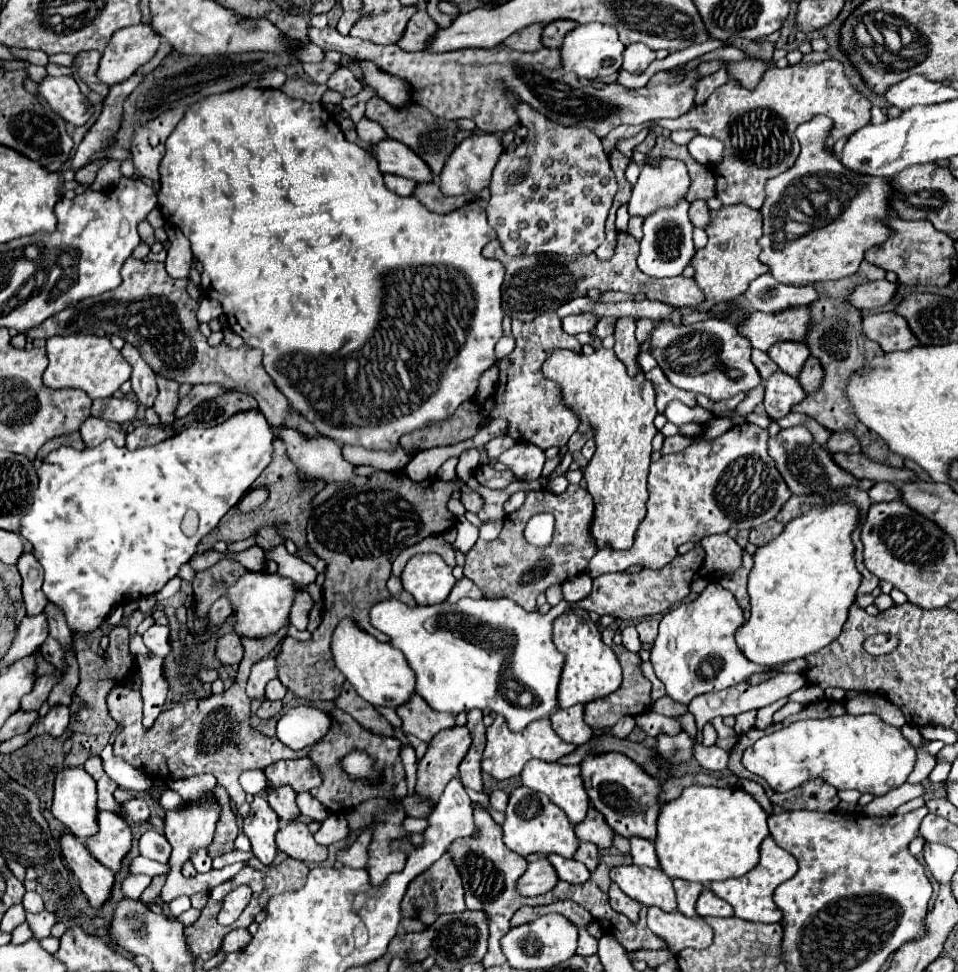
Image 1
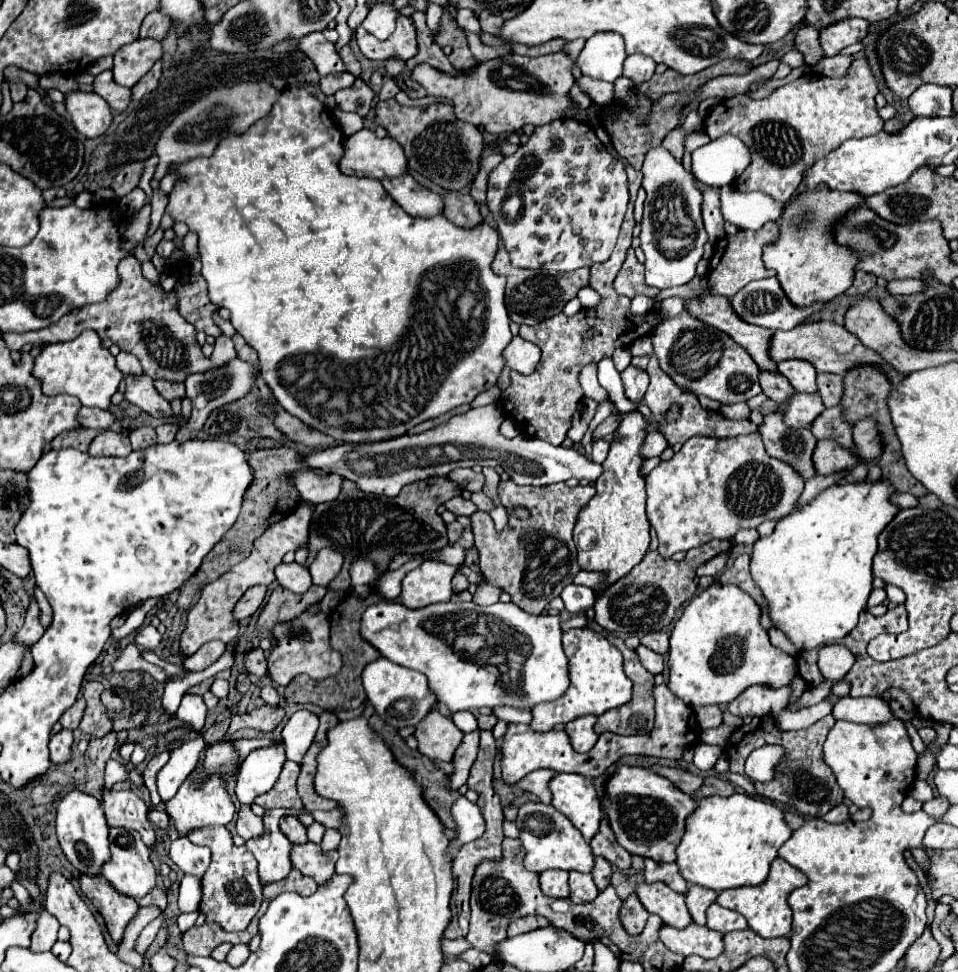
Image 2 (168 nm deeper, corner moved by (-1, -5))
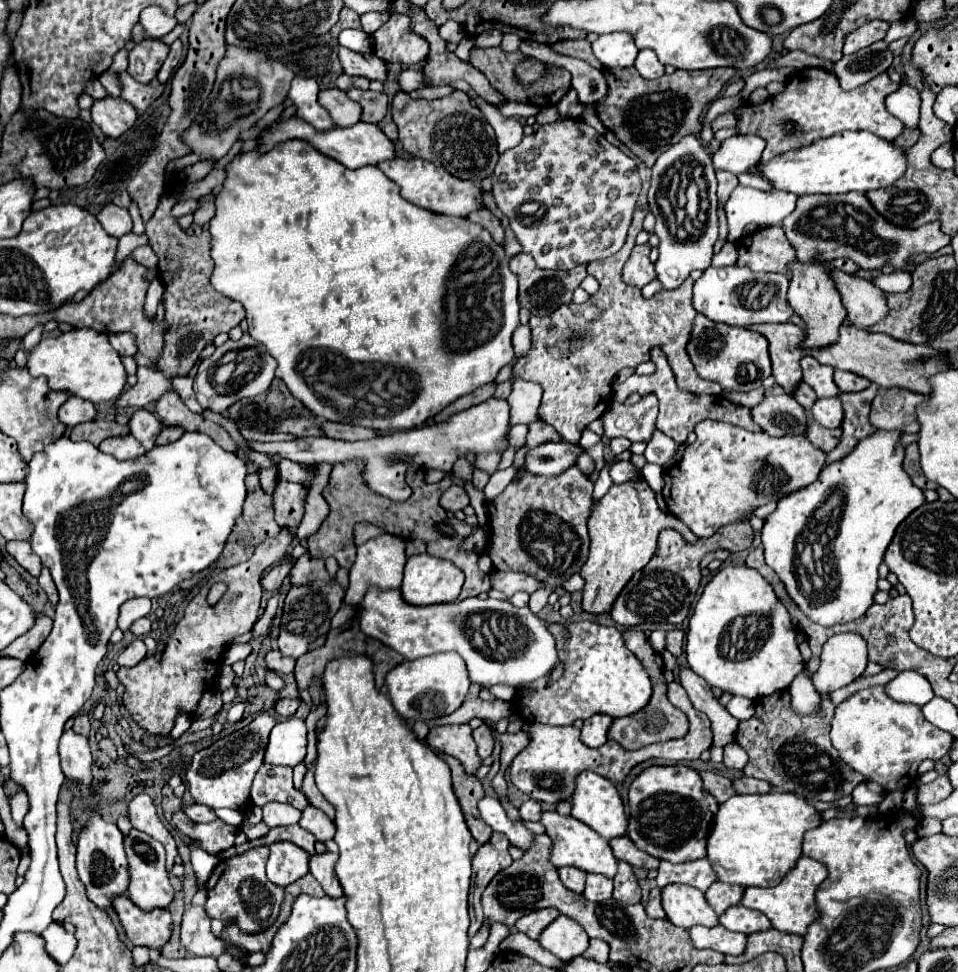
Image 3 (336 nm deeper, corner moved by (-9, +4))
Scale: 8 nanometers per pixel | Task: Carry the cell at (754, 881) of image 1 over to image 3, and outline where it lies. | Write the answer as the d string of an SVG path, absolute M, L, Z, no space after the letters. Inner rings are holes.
M800 857L796 861L796 867L792 871L788 871L788 875L784 875L784 879L774 885L774 887L748 887L744 889L744 899L740 901L744 907L762 911L774 929L784 931L784 933L796 933L796 935L804 935L806 927L818 917L816 911L816 903L814 903L814 891L816 887L824 881L824 877L828 875L826 867L810 857Z

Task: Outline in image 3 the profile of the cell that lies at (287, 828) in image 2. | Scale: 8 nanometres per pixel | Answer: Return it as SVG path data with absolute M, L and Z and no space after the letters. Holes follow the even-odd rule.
M298 823L296 825L284 825L284 827L272 827L270 833L264 837L264 839L254 839L254 841L246 841L244 845L234 845L230 847L228 851L224 851L222 859L228 859L232 855L238 855L238 853L244 853L246 849L250 847L258 847L258 845L270 845L270 843L276 843L276 841L292 841L296 843L298 847L302 847L306 853L314 855L314 853L324 853L326 851L326 845L320 843L310 831L302 829Z

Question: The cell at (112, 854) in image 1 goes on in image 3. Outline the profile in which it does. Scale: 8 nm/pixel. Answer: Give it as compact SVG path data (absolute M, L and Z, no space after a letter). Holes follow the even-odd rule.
M132 829L124 837L124 849L128 855L128 875L130 875L128 897L132 899L132 903L136 903L140 909L146 909L146 911L154 907L168 907L168 903L172 901L174 889L170 885L166 865L164 865L164 847L156 839L148 837L144 831Z

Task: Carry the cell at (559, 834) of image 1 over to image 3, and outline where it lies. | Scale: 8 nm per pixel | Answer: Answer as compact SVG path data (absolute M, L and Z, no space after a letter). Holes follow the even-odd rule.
M542 811L540 823L546 829L546 835L552 839L552 851L550 851L550 863L554 867L564 867L564 865L572 865L578 867L586 873L602 873L606 877L614 877L616 875L616 867L618 861L612 855L612 849L608 845L608 841L604 837L600 837L596 831L592 831L586 823L580 823L578 819L572 819L572 815L564 817L558 815L556 811Z

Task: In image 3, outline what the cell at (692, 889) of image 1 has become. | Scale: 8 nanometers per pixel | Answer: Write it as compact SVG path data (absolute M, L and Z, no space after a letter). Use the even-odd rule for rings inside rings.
M712 883L712 887L708 887L708 891L704 893L706 895L706 901L710 903L710 907L722 915L730 905L738 905L740 899L742 899L742 893L744 893L744 887L740 885L730 885L730 883Z

